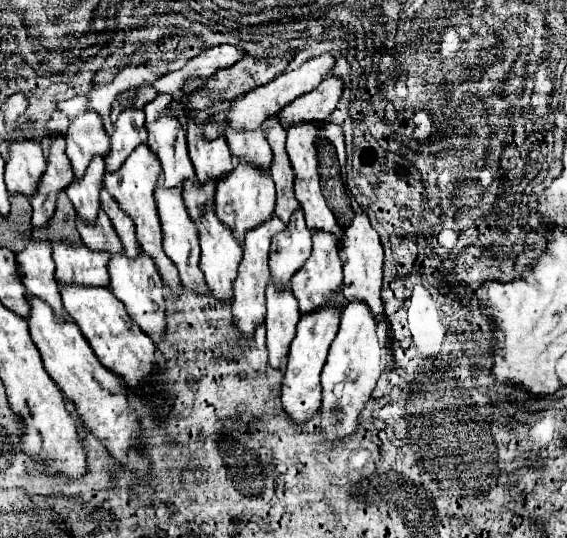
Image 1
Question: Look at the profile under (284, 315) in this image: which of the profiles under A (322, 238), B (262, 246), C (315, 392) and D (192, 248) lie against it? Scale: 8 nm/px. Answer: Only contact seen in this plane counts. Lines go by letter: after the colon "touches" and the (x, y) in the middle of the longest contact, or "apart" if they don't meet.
A: touches (296, 300)
B: touches (265, 301)
C: touches (294, 335)
D: apart

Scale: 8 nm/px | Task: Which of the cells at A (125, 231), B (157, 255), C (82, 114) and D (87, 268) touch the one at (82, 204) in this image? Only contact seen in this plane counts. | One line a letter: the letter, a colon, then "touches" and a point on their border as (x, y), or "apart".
A: touches (100, 199)
B: touches (103, 180)
C: touches (88, 166)
D: apart

